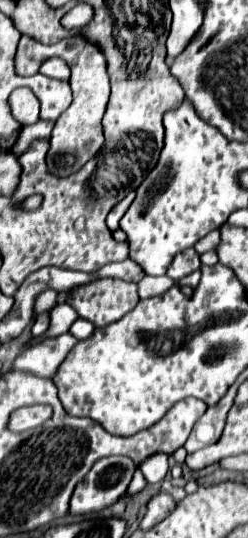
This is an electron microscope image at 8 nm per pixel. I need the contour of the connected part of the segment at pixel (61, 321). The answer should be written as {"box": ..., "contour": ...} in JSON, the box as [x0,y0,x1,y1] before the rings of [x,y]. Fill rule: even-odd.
{"box":[31,303,79,345],"contour":[[[67,303],[53,307],[53,311],[51,311],[51,325],[49,325],[47,333],[43,337],[39,337],[39,339],[31,339],[31,345],[43,341],[45,337],[57,337],[61,333],[67,333],[71,323],[73,323],[73,319],[77,319],[77,317],[79,317],[77,311],[73,307],[69,307]]]}

